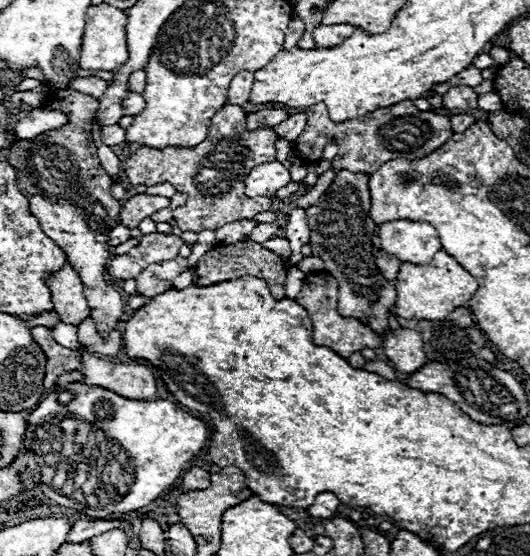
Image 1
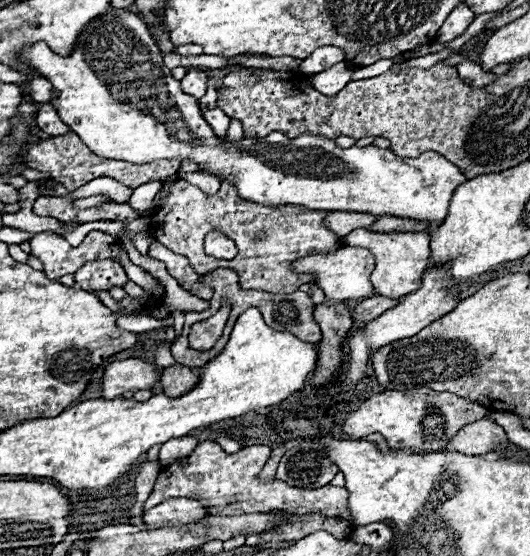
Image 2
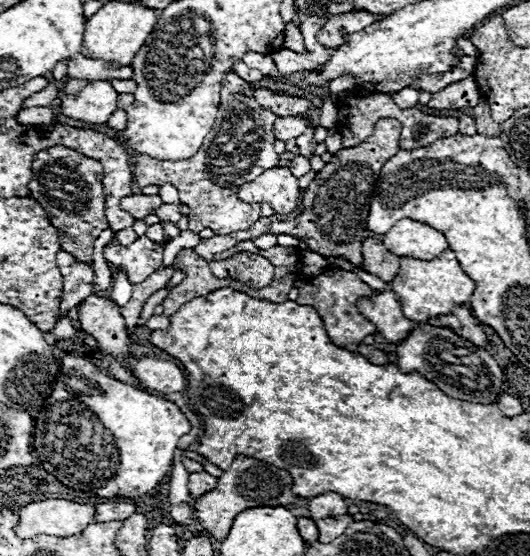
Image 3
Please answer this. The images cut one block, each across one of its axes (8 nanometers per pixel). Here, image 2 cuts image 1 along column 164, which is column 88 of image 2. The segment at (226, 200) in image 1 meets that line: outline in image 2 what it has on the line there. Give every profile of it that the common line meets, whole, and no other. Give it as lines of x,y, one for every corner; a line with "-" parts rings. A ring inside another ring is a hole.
68,132
64,136
54,136
54,138
48,138
44,142
32,144
26,158
24,158
24,162
26,162
28,168
34,168
34,170
46,174
50,182
62,184
68,192
74,192
76,188
84,186
86,182
90,182
94,178
102,178
102,176
114,178
114,180
122,182
128,188
138,188
138,186
146,184
148,180
174,176
178,172
178,166
180,166
182,160
174,158
174,160
154,160
150,164
130,164
130,162
124,162
124,160
100,158
94,152
90,152
86,148
86,144
82,144
82,140
74,132

